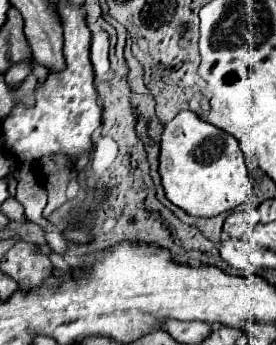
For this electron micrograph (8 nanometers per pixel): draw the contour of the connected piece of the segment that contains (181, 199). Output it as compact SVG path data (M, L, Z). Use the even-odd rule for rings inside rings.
M190 110L180 112L164 126L160 176L168 200L192 216L218 216L240 206L252 194L246 160L236 138Z

